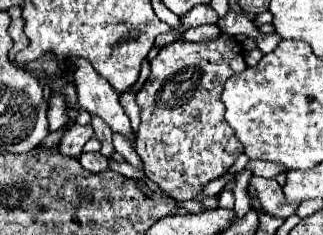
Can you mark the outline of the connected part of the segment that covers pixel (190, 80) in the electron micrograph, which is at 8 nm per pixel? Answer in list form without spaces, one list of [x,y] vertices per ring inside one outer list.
[[[228,37],[228,41],[224,39],[216,39],[216,41],[202,41],[202,43],[188,43],[188,41],[174,41],[170,45],[166,45],[152,61],[150,61],[150,77],[148,81],[144,83],[144,87],[138,91],[136,95],[136,105],[140,107],[140,127],[138,127],[138,133],[136,133],[136,151],[140,155],[140,159],[144,161],[144,173],[150,181],[154,181],[162,191],[166,191],[170,197],[174,197],[176,201],[188,201],[188,199],[202,199],[202,187],[206,183],[210,183],[212,179],[224,175],[232,165],[234,161],[238,159],[240,153],[244,153],[240,141],[232,135],[232,129],[230,125],[224,121],[224,103],[220,101],[220,95],[224,91],[224,83],[228,81],[228,77],[232,77],[234,73],[240,73],[246,69],[246,61],[244,61],[244,53],[242,53],[242,45],[236,43],[234,39]]]

